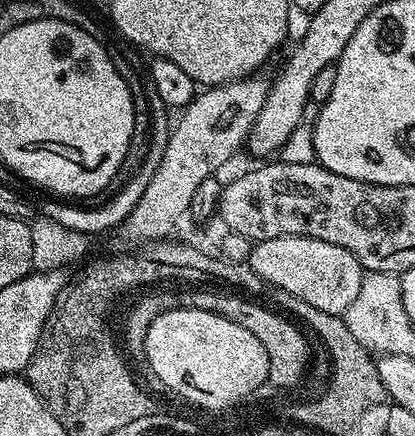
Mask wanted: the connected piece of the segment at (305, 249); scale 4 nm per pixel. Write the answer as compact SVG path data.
M269 237L258 240L251 248L251 255L247 263L252 267L253 273L267 283L268 288L276 289L282 294L291 294L301 301L308 302L309 305L322 312L331 315L342 316L353 305L353 297L361 293L363 276L365 274L362 265L349 253L349 249L341 249L341 245L329 245L329 241L317 241L313 237Z

